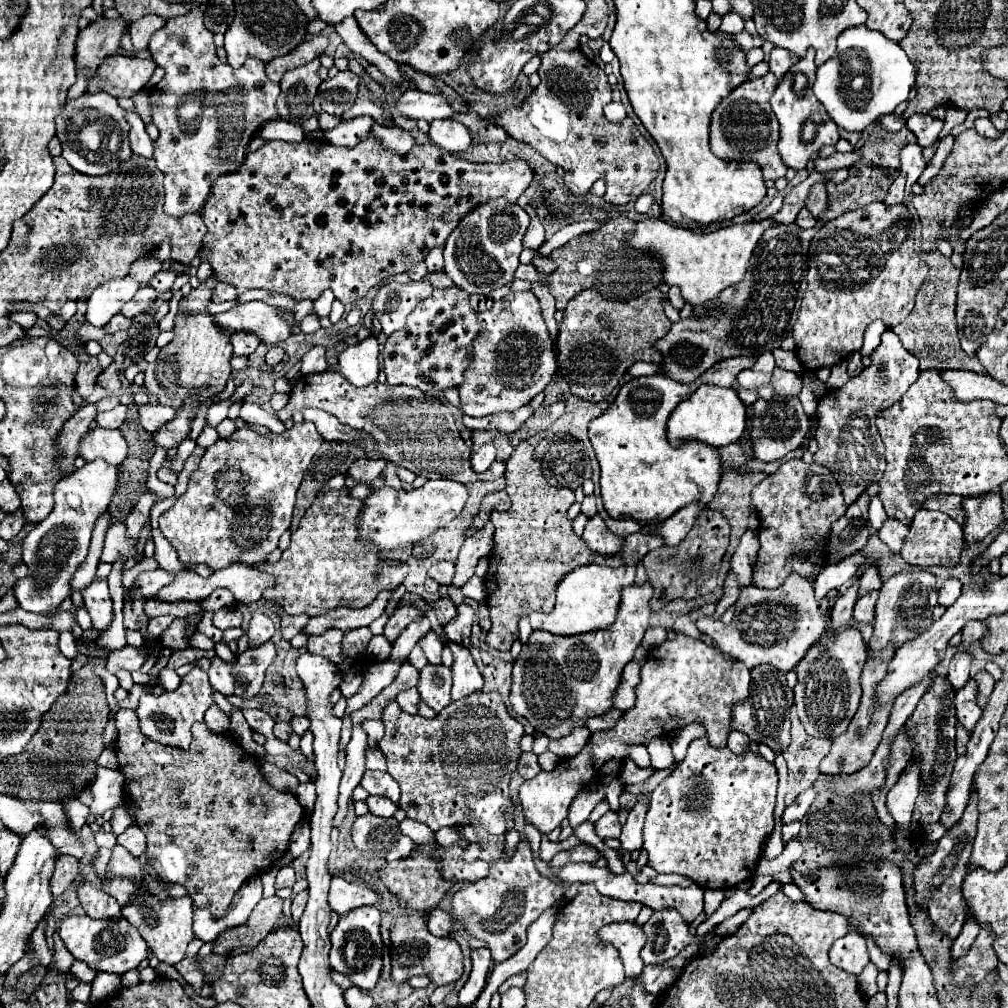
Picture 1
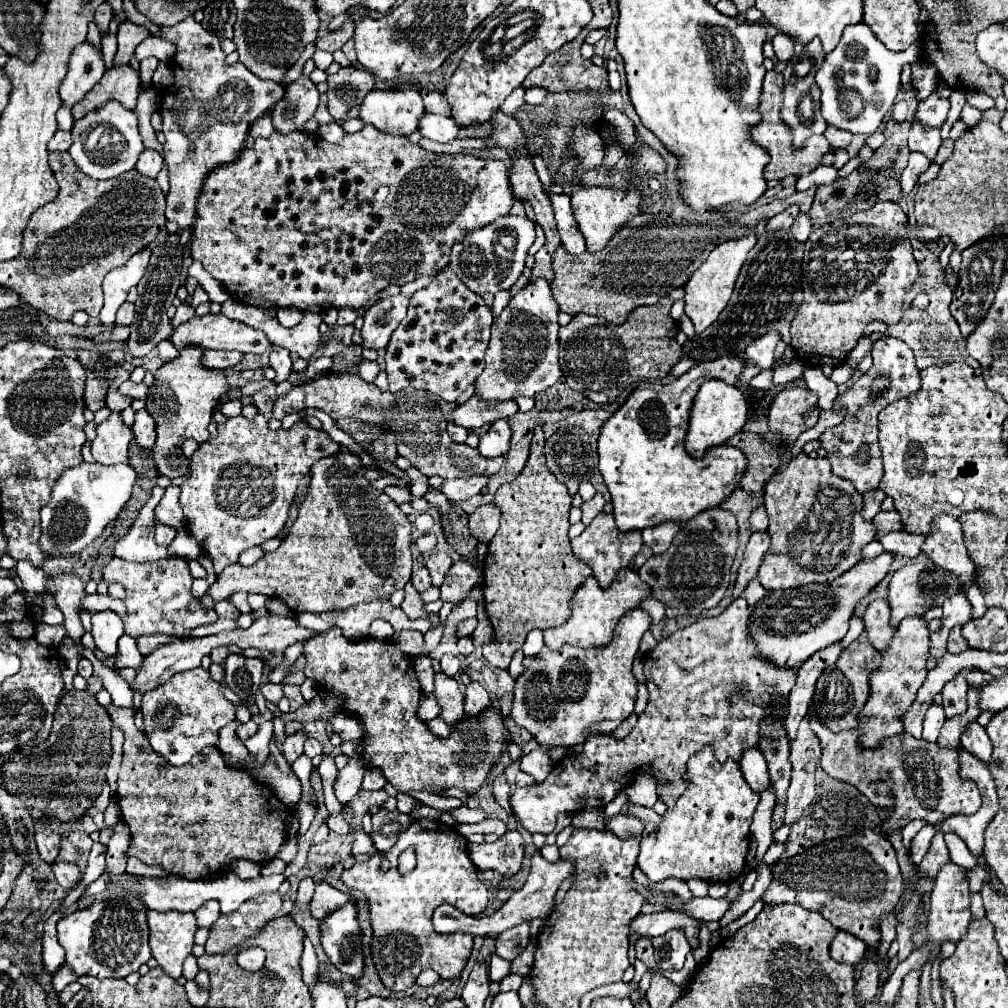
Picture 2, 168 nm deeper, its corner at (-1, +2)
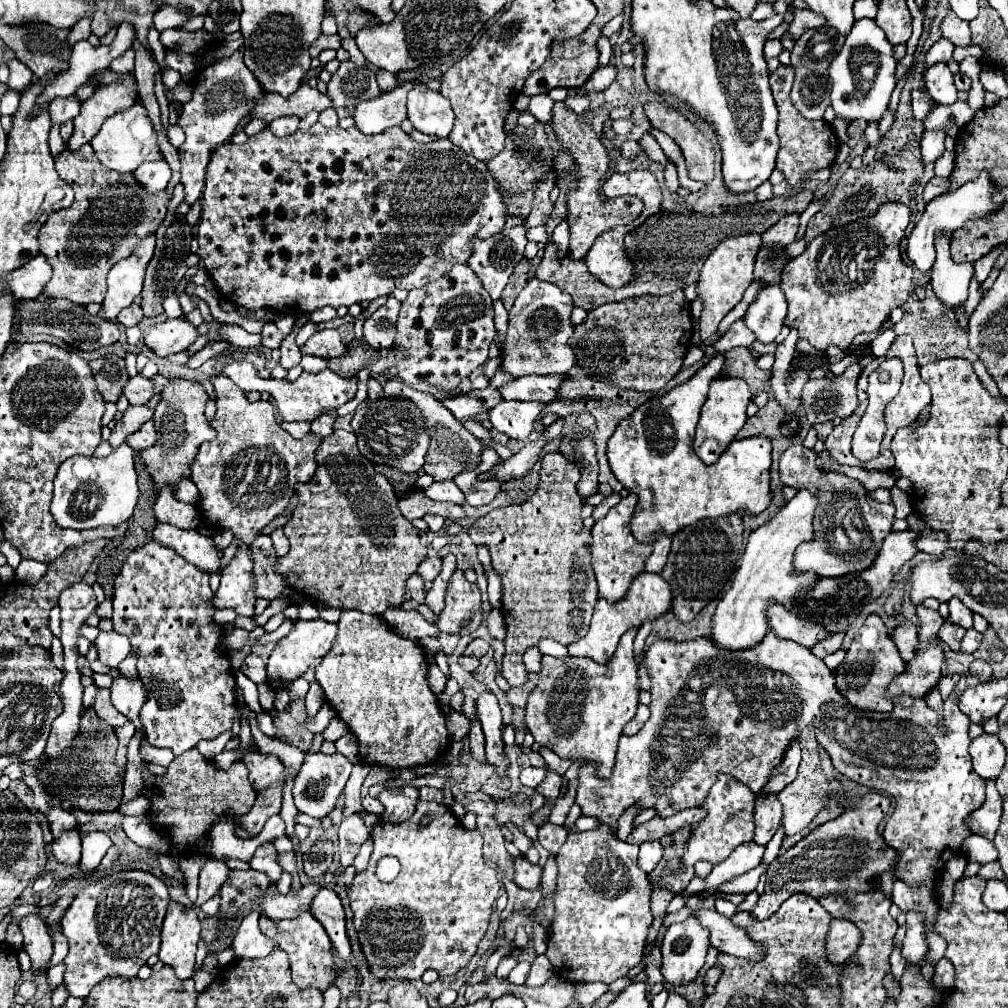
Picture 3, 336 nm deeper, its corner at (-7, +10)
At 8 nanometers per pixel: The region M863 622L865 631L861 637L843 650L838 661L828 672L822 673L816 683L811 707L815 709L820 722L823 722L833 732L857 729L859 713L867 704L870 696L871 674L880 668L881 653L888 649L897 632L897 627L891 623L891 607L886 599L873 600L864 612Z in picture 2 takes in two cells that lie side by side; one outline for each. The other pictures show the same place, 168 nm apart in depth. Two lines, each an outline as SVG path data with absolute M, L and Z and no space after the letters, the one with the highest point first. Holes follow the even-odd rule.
M876 599L869 604L864 612L863 625L869 644L879 652L888 649L897 627L891 623L891 607L887 600Z
M862 633L859 639L843 650L831 669L819 676L811 707L815 709L820 722L833 732L857 729L859 713L870 696L871 674L880 668L880 665L881 652L869 644L867 633Z

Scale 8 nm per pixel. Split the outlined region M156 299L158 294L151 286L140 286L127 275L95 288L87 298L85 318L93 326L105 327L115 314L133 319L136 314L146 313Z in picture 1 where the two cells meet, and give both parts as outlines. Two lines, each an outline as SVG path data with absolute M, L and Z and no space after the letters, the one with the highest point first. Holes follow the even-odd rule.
M127 275L123 279L107 281L95 288L86 301L86 321L93 326L105 327L121 307L138 292L139 285Z
M142 285L133 298L121 307L120 314L133 319L136 314L146 313L156 299L157 292L149 285Z

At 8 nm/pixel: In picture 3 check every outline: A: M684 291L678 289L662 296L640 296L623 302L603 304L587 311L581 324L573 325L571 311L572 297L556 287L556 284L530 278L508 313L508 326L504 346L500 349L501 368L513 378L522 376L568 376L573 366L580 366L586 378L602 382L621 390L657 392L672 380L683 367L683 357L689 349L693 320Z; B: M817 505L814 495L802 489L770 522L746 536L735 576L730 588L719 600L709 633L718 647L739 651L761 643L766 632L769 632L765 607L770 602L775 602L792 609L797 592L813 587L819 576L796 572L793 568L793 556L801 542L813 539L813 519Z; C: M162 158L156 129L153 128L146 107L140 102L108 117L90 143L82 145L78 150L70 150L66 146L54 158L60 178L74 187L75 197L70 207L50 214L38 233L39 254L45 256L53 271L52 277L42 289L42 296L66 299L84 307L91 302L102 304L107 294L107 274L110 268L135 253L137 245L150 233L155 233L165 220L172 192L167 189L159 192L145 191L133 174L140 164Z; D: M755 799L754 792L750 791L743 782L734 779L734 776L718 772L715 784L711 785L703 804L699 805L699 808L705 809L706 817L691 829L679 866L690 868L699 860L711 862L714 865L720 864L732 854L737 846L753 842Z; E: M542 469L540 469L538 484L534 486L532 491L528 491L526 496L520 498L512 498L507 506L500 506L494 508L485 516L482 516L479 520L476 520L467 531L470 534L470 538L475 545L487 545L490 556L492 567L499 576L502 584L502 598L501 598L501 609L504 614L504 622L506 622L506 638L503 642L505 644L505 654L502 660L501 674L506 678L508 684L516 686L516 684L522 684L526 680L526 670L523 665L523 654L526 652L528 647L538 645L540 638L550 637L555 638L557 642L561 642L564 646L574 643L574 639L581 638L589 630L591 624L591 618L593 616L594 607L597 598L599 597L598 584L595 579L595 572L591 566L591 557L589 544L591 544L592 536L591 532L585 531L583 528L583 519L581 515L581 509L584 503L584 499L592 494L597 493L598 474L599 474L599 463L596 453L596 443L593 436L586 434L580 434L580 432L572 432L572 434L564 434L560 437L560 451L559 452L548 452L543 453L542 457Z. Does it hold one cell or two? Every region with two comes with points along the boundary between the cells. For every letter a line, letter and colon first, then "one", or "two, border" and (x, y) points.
A: two, border (574, 325), (571, 336), (568, 339), (568, 345), (573, 351), (575, 364)
B: one
C: two, border (90, 143), (94, 156), (103, 165), (118, 172), (132, 173)
D: one
E: two, border (559, 452), (570, 459), (579, 469), (580, 475), (576, 482), (576, 490), (583, 500)

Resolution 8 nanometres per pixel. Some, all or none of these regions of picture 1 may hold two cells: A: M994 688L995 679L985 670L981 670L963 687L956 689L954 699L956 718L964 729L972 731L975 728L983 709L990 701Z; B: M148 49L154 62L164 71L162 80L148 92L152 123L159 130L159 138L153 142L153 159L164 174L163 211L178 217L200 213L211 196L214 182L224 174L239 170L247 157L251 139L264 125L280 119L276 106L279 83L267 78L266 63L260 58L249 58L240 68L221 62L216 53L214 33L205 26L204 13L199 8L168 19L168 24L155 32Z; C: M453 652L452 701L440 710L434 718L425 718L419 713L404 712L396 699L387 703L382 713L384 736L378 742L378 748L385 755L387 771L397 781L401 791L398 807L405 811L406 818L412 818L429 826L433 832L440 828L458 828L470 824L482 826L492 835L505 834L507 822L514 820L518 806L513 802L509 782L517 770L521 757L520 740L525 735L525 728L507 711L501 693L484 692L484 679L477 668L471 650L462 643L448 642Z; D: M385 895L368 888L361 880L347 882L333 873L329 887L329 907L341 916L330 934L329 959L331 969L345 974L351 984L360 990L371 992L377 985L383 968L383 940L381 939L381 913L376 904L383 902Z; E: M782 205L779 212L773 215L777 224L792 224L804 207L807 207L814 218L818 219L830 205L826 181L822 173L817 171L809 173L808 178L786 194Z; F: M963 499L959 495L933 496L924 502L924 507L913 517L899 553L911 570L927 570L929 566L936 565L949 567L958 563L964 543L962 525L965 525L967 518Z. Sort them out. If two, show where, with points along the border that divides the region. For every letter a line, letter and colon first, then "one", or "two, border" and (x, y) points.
A: two, border (974, 678), (977, 685), (976, 701), (982, 709)
B: one
C: two, border (481, 689), (476, 689), (458, 699), (452, 700)
D: two, border (374, 906), (363, 905), (355, 907), (341, 917)
E: two, border (824, 180), (818, 181), (811, 188), (805, 200), (805, 206)
F: two, border (924, 508), (942, 511), (961, 525)

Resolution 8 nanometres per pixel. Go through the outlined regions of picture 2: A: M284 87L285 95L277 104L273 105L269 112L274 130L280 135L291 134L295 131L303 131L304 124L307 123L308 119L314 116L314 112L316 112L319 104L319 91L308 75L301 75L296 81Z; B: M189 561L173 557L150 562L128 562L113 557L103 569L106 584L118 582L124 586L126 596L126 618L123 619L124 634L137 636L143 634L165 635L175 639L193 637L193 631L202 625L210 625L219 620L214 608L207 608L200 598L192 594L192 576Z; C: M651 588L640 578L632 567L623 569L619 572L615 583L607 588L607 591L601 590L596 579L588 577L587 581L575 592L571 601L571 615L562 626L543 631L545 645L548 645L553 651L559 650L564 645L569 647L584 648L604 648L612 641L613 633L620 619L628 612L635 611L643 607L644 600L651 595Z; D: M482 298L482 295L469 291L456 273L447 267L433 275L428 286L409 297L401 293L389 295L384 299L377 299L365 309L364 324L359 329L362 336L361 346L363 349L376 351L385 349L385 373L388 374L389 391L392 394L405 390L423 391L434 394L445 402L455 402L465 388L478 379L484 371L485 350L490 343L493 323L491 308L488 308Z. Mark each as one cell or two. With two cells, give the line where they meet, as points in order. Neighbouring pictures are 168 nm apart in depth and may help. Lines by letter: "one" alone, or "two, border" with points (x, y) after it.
A: one
B: one
C: one
D: two, border (409, 297), (405, 315), (390, 334), (386, 348)

